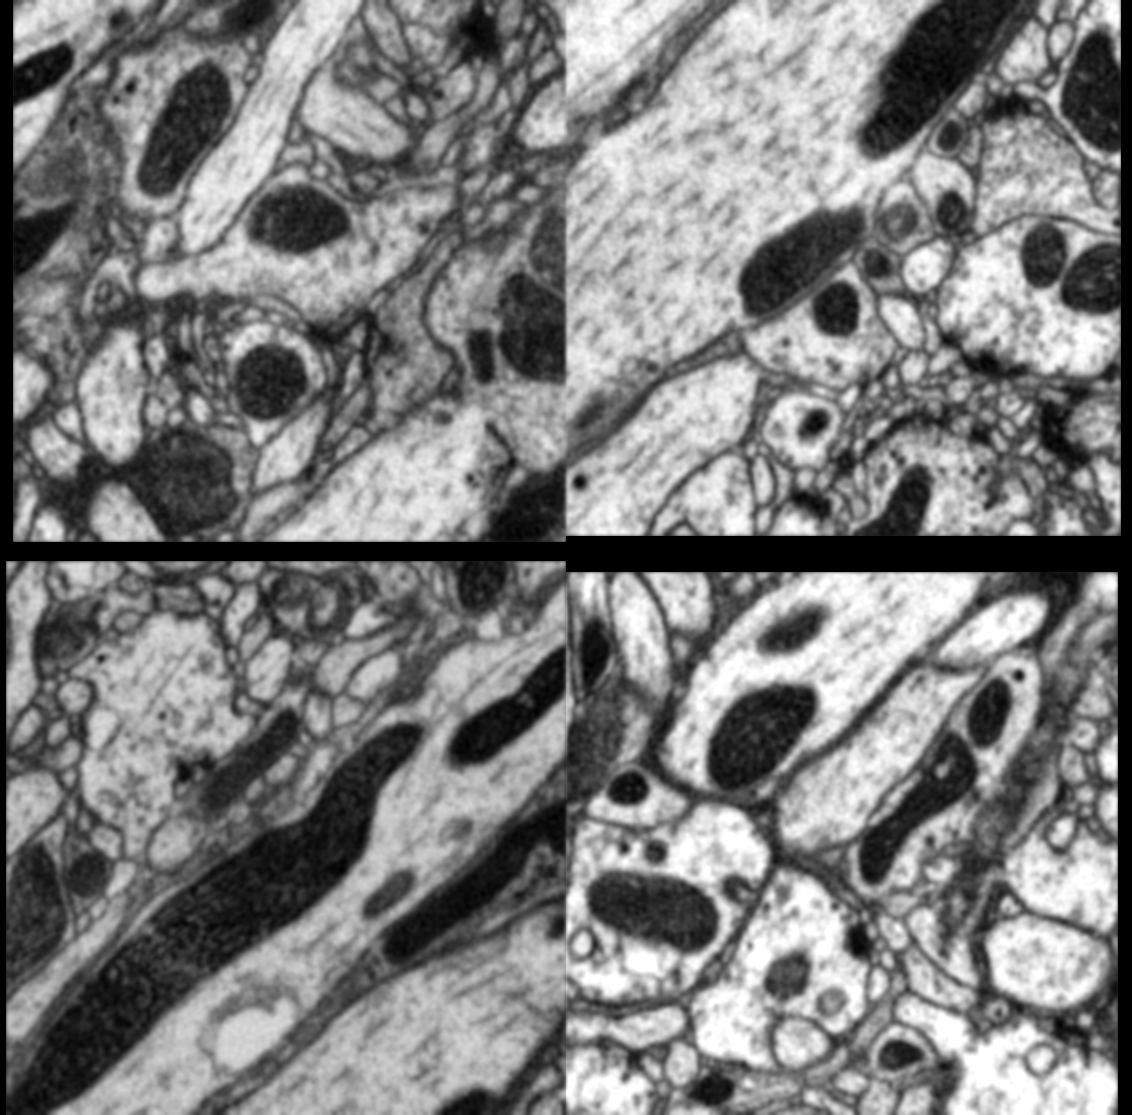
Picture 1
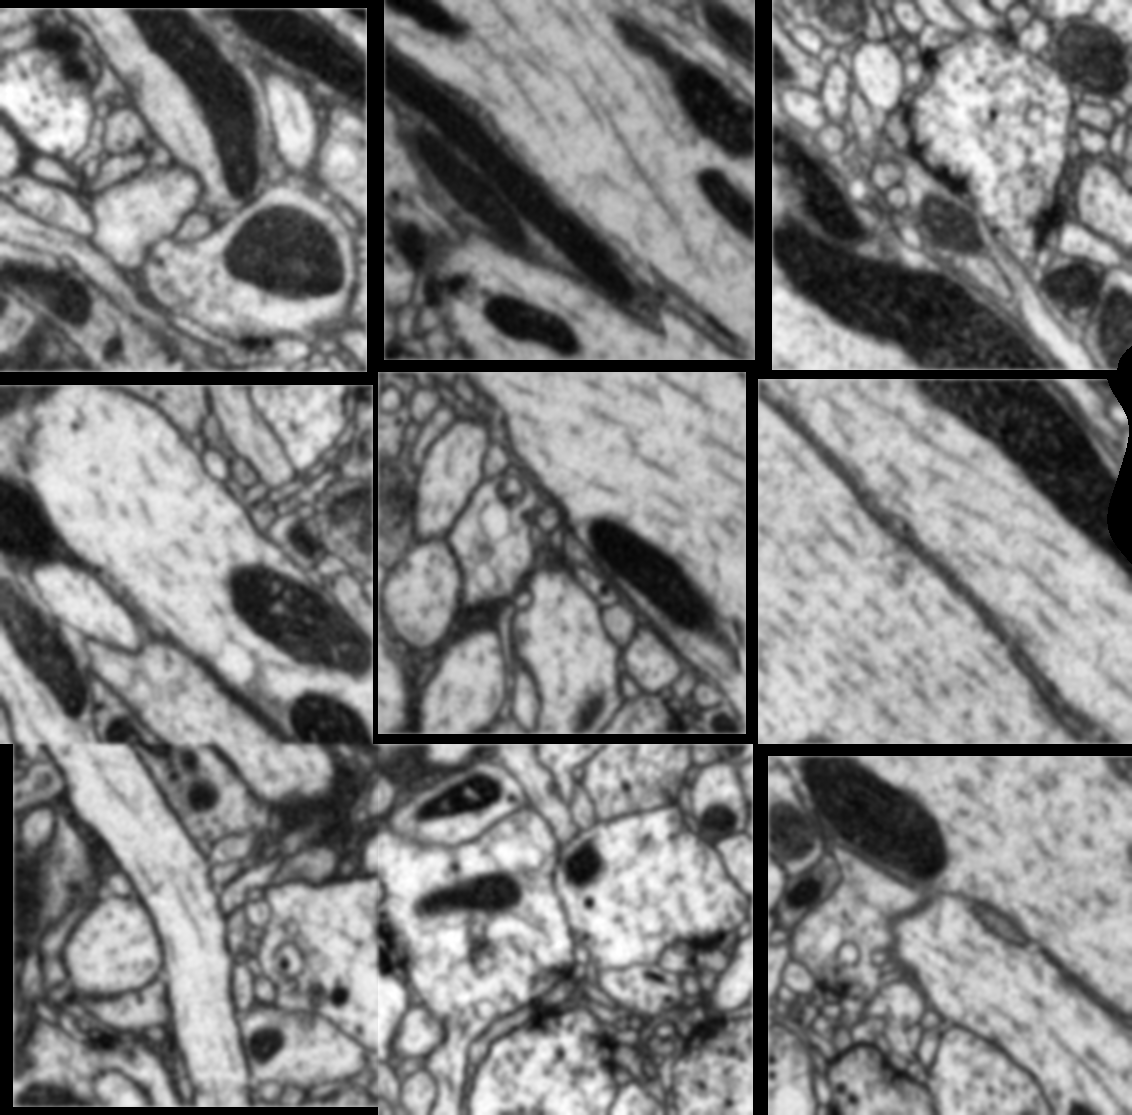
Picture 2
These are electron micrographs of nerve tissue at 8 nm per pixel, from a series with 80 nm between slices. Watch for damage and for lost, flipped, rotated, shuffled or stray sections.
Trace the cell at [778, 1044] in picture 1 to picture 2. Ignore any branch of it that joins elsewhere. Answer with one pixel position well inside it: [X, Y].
[305, 1049]

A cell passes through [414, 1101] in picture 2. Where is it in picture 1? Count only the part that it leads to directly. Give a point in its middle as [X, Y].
[680, 1066]

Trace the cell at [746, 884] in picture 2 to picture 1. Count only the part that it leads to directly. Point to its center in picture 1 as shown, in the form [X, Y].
[926, 267]

